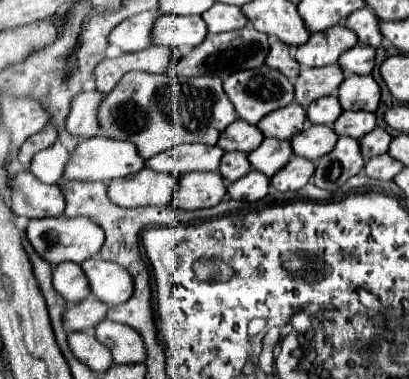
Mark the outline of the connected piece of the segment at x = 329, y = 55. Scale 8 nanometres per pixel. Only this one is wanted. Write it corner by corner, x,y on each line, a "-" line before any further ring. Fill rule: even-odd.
344,23
328,27
324,31
316,31
304,45
296,47
294,59
302,67
324,67
336,63
338,57
358,45
358,37
354,31
348,31

